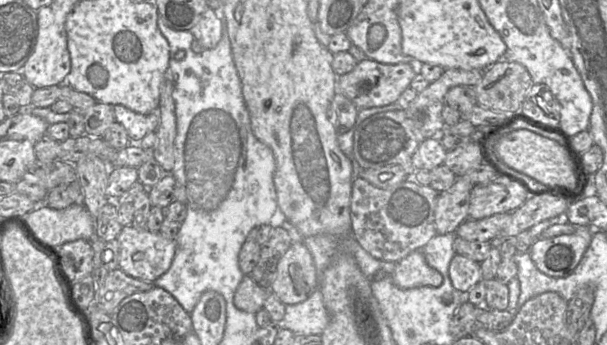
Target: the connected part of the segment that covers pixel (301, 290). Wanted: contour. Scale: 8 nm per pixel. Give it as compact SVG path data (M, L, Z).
M292 242L278 262L270 291L285 305L310 297L318 287L313 257L303 242Z

